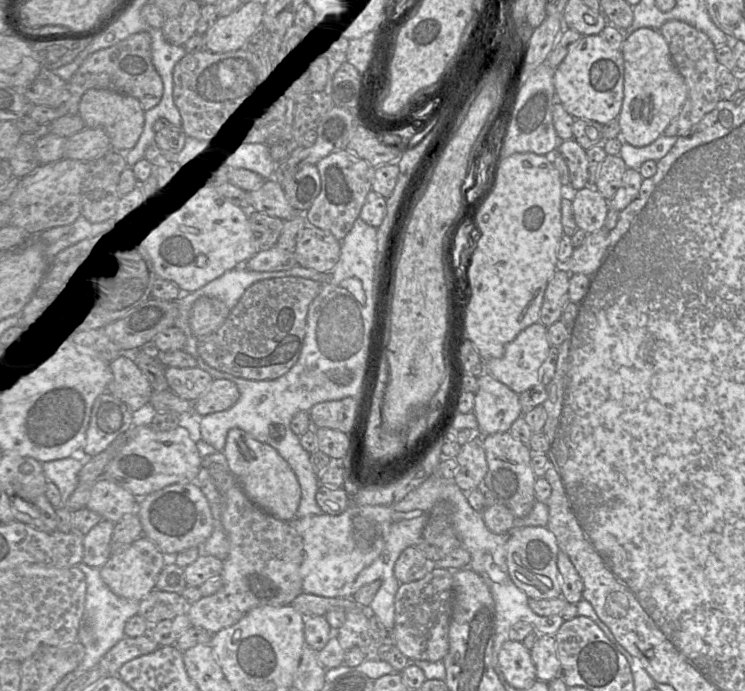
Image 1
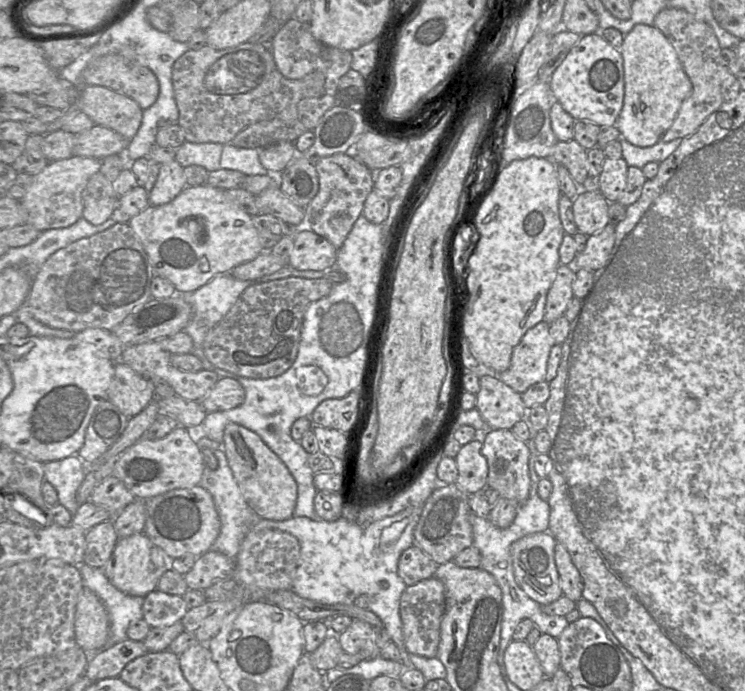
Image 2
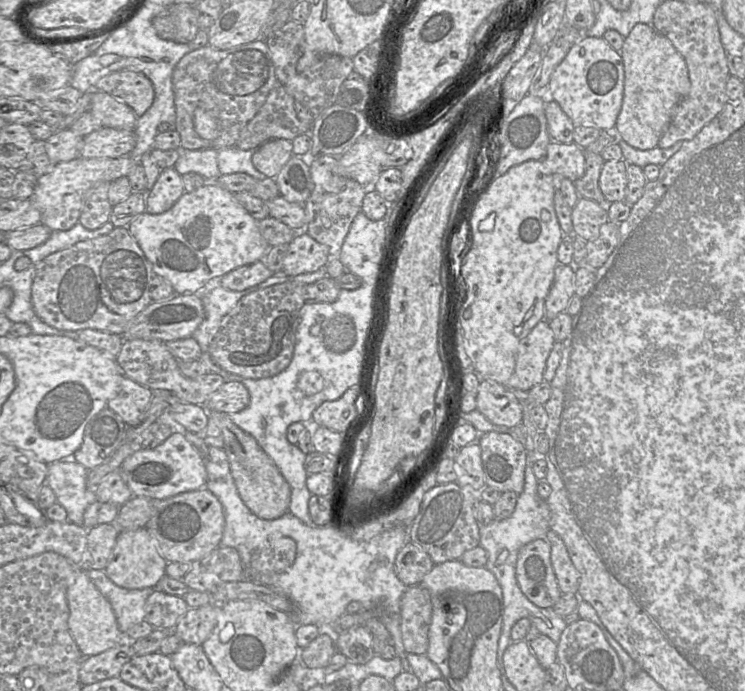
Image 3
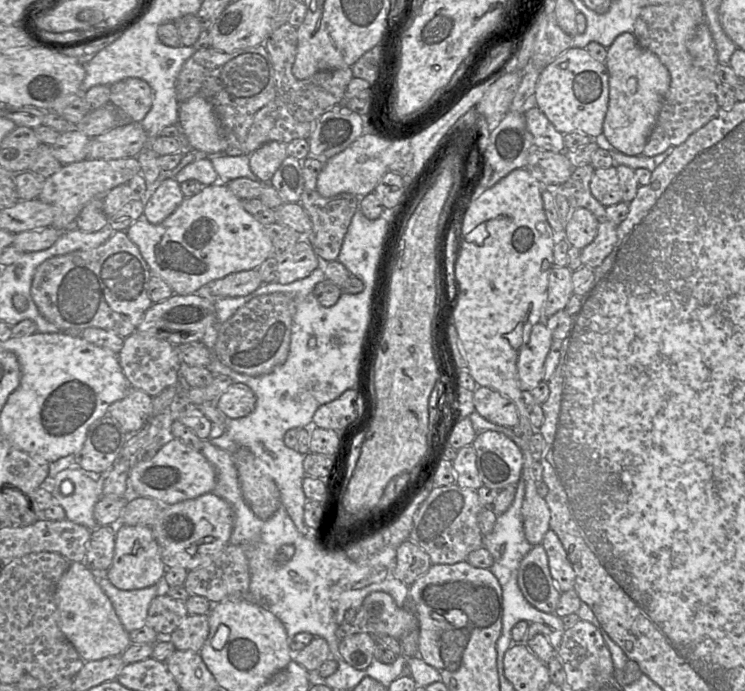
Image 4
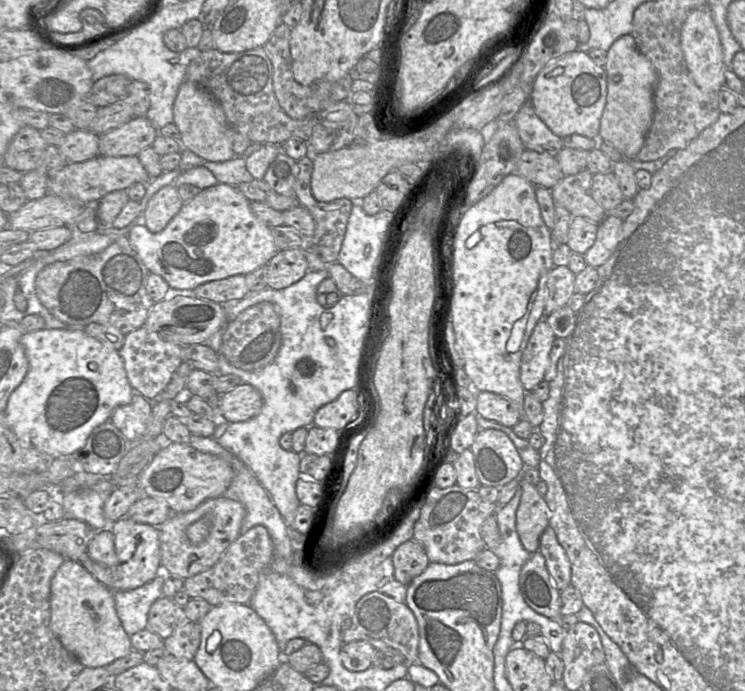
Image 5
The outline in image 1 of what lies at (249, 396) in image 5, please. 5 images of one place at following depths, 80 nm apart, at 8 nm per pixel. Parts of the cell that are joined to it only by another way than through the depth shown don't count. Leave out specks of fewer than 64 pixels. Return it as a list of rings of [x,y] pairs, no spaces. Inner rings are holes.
[[[214,379],[208,390],[194,402],[194,410],[201,416],[225,411],[240,398],[237,385],[227,379]]]

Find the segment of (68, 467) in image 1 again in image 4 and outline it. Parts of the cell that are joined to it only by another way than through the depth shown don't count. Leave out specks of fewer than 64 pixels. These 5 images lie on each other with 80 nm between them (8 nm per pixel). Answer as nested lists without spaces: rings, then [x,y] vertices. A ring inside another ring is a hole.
[[[69,468],[58,472],[54,477],[53,497],[58,499],[57,504],[63,507],[66,519],[83,525],[89,530],[95,530],[99,525],[94,518],[94,507],[103,496],[102,476],[91,479],[88,472],[82,468]],[[70,480],[74,491],[64,496],[60,491],[60,484]]]

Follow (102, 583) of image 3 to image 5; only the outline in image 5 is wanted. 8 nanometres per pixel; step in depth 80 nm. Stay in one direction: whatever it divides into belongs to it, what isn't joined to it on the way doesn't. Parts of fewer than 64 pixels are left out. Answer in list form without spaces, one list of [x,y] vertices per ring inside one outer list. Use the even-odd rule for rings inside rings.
[[[160,573],[150,582],[133,590],[113,591],[117,616],[129,636],[147,628],[150,607],[163,596],[166,577],[165,573]]]

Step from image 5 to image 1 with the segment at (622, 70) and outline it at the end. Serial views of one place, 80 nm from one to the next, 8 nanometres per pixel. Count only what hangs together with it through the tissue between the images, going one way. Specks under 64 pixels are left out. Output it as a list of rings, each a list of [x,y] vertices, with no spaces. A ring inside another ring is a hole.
[[[642,27],[625,36],[620,48],[624,59],[624,96],[617,117],[621,136],[634,147],[644,147],[663,135],[670,123],[678,117],[686,101],[688,90],[670,55],[669,46],[659,30]]]

